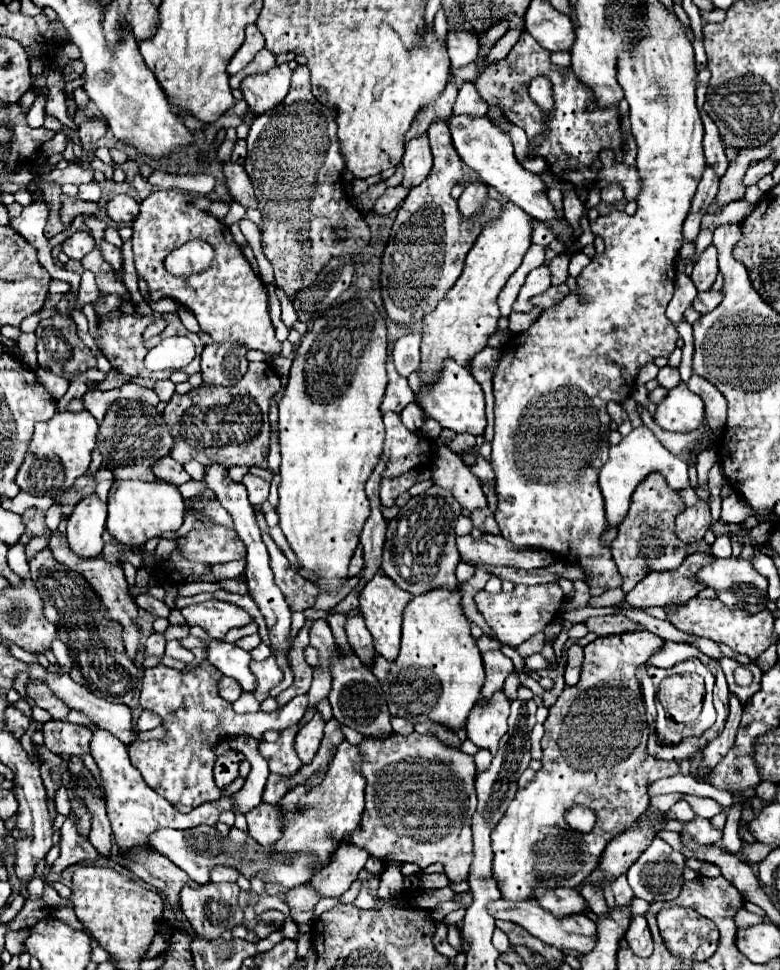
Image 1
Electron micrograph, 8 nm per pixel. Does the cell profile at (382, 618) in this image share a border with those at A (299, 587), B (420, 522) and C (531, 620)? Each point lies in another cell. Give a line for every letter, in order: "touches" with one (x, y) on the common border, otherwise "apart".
A: apart
B: touches (396, 582)
C: apart

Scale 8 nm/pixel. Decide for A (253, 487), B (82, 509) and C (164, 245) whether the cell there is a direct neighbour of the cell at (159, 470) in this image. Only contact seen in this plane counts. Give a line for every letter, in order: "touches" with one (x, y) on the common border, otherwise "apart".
A: apart
B: apart
C: apart

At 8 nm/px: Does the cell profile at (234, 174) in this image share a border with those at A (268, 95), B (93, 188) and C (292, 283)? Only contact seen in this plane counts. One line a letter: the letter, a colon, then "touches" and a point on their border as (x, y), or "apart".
A: apart
B: apart
C: touches (251, 184)

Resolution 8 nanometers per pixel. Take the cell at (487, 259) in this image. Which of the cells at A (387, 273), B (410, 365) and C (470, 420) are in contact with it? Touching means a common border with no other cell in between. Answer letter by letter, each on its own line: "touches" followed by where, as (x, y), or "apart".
A: touches (465, 258)
B: touches (419, 350)
C: touches (440, 368)

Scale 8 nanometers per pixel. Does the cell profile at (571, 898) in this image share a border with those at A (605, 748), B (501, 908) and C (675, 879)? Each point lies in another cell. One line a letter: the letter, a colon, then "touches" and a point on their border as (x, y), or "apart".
A: touches (553, 888)
B: touches (552, 912)
C: apart

